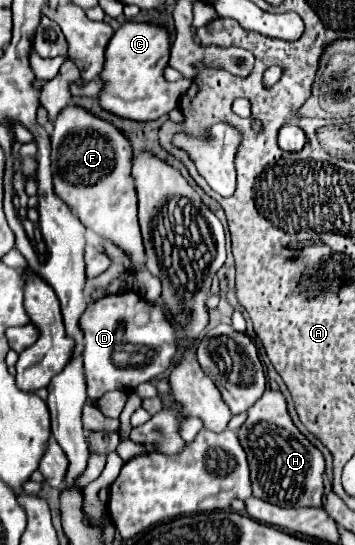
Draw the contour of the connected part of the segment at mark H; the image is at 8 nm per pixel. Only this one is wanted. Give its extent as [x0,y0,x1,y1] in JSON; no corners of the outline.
[238,390,324,506]

